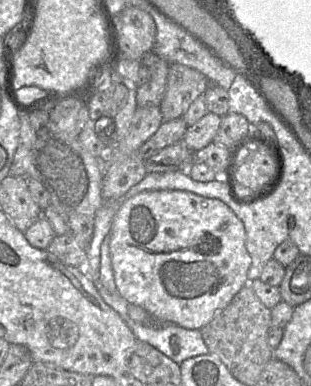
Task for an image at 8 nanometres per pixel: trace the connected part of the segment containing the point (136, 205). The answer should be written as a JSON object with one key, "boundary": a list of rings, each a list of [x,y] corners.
{"boundary":[[[156,190],[141,192],[127,199],[114,216],[110,230],[110,257],[117,293],[129,304],[146,310],[154,319],[163,323],[172,323],[186,329],[198,329],[207,325],[232,301],[233,297],[249,284],[247,273],[251,266],[251,257],[246,248],[246,232],[242,221],[222,201],[206,198],[192,192],[180,190]]]}

